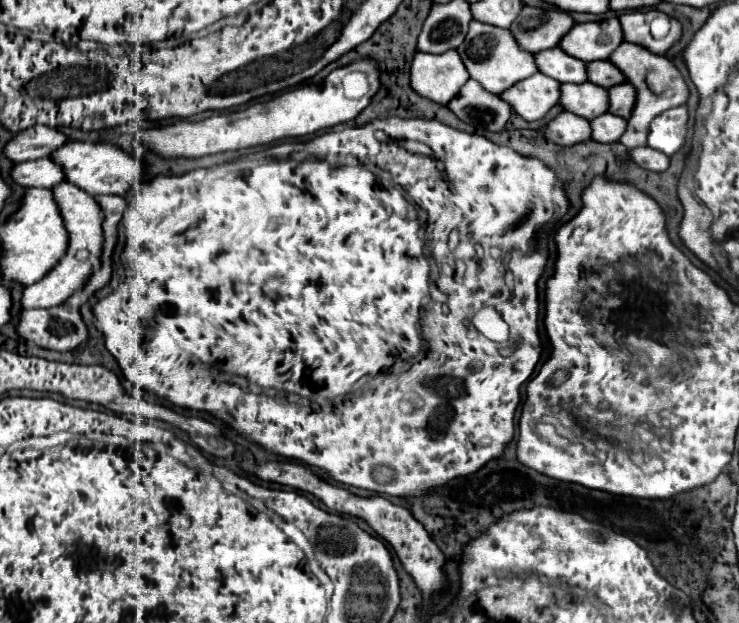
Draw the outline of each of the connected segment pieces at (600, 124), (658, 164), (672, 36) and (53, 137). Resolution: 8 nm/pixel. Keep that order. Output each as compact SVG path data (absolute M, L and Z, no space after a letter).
M610 112L598 116L592 120L592 140L602 142L602 144L612 144L618 142L620 136L624 134L628 120L622 116L612 116Z
M650 146L634 148L634 150L630 150L630 156L638 166L642 166L646 170L652 170L652 172L664 172L670 166L670 158L662 152L658 152L658 150L650 148Z
M636 10L636 12L622 14L620 24L622 24L622 30L624 30L624 40L632 42L632 44L646 46L648 50L652 50L656 54L668 52L672 48L672 44L676 44L682 38L682 24L676 18L670 18L670 22L672 22L670 32L664 38L656 40L650 34L650 22L656 16L658 16L658 10L650 10L650 12L638 12Z
M32 126L20 132L6 146L6 156L14 162L38 160L50 156L52 152L56 152L56 148L62 148L64 144L68 144L68 136L60 130L50 126Z

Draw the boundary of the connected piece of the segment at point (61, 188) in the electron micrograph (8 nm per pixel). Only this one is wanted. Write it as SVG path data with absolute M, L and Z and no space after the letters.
M68 182L56 184L54 196L56 196L56 202L60 204L64 226L70 234L70 246L68 246L66 256L48 272L48 276L24 288L24 294L22 294L24 308L52 308L52 306L64 304L64 300L68 300L84 284L88 284L88 280L92 278L92 272L100 268L100 252L104 250L104 230L102 230L104 210L100 208L100 204L96 202L92 194L84 192L82 188L76 188L76 184L68 184Z

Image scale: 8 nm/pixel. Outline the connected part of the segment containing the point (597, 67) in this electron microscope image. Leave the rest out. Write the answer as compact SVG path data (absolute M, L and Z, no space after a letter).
M598 60L588 64L588 78L590 82L602 86L602 88L612 88L616 84L624 84L626 76L620 74L620 68L616 68L610 60Z

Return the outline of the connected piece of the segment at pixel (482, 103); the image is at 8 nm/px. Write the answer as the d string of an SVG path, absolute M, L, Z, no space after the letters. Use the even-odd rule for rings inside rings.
M472 78L462 86L456 98L450 100L448 108L460 120L488 132L502 132L512 116L512 106L506 100L500 100L498 94L484 90Z

